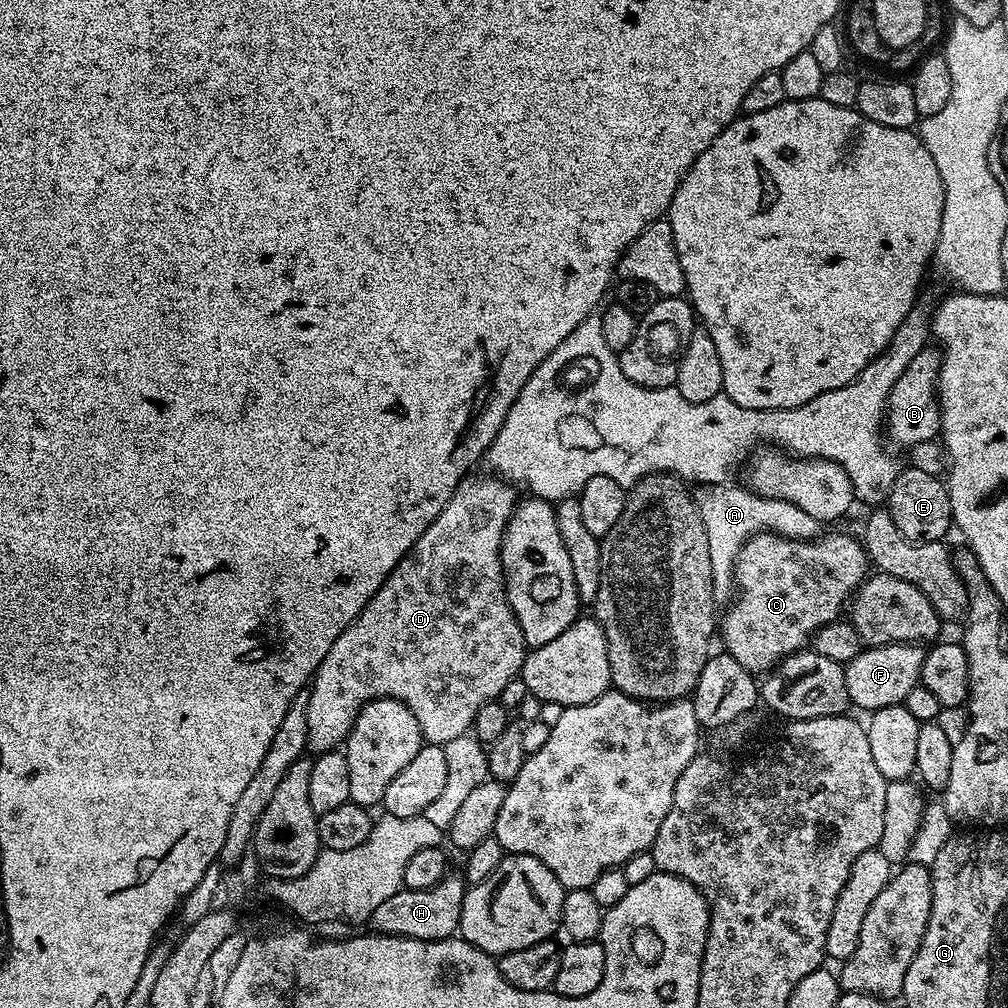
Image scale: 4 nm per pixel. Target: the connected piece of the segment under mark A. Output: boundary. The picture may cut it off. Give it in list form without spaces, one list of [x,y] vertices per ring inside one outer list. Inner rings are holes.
[[[736,482],[697,487],[694,499],[702,526],[706,526],[706,542],[710,542],[712,596],[720,606],[727,605],[734,595],[736,559],[750,537],[759,532],[775,532],[777,536],[788,536],[791,540],[811,540],[818,532],[818,521],[810,518],[806,510],[798,510],[798,506],[778,498],[760,496],[747,486],[739,488]]]

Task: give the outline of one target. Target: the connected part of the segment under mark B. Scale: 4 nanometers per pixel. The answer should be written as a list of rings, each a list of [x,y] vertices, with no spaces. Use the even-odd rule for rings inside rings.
[[[926,346],[918,350],[918,355],[910,361],[910,366],[906,366],[906,370],[902,370],[898,377],[898,382],[894,382],[894,390],[890,390],[884,414],[886,440],[893,449],[916,448],[919,444],[940,436],[940,358],[941,353],[935,347]]]

